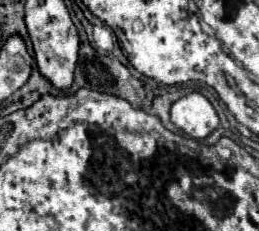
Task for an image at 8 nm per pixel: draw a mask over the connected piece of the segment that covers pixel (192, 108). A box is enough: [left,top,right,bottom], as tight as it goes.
[170,92,218,140]

